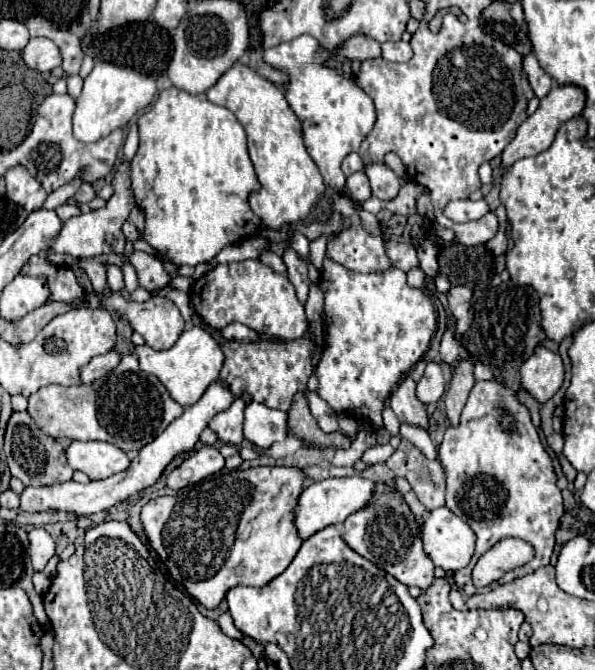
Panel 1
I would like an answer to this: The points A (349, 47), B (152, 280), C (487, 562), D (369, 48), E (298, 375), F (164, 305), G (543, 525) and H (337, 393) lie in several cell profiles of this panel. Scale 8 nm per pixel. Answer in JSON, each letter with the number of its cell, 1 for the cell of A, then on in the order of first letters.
{"A":1,"B":2,"C":3,"D":1,"E":4,"F":5,"G":6,"H":7}

